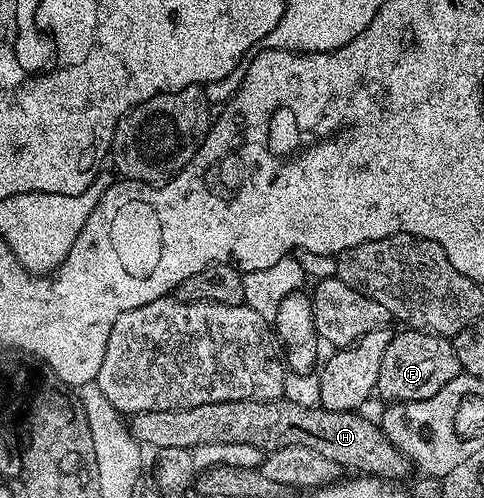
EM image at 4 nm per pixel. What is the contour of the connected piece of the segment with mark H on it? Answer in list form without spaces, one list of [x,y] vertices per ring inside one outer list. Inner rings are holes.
[[[286,399],[278,401],[230,401],[229,403],[201,403],[201,407],[185,407],[173,411],[145,411],[130,418],[130,433],[143,447],[152,445],[155,451],[169,447],[201,447],[209,443],[249,443],[249,447],[262,449],[264,454],[277,451],[281,447],[306,447],[308,451],[317,451],[325,459],[333,459],[344,470],[359,475],[372,475],[384,479],[399,479],[413,469],[410,458],[406,457],[384,435],[380,426],[362,417],[362,412],[345,409],[324,409],[319,405],[301,407]]]

